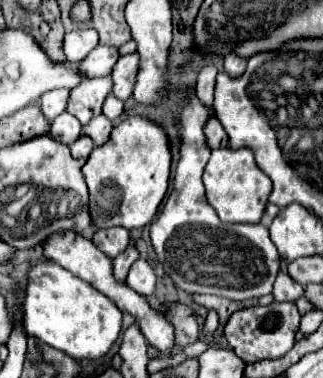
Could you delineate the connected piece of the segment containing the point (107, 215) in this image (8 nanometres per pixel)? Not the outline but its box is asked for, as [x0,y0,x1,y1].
[82,116,170,230]

